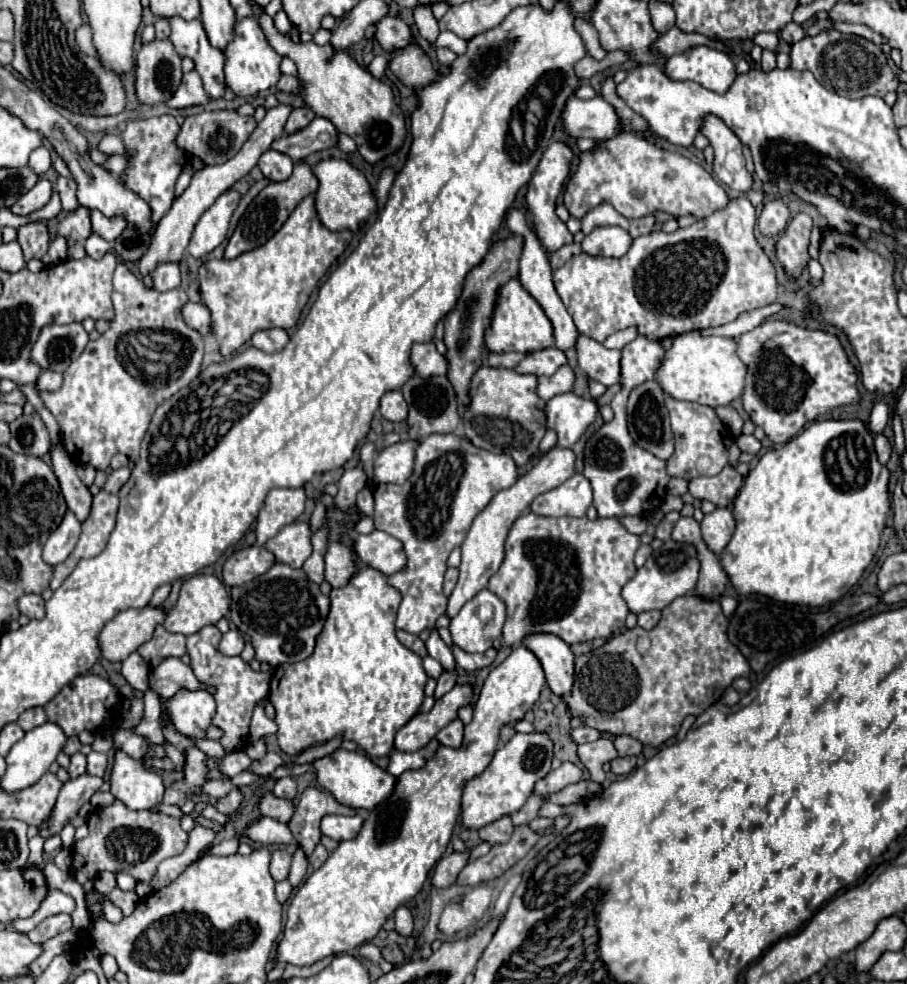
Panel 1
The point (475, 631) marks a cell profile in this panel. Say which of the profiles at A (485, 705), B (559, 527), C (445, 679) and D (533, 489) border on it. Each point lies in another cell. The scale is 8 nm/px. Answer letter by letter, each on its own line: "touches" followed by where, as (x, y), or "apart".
A: apart
B: touches (505, 607)
C: apart
D: touches (467, 601)

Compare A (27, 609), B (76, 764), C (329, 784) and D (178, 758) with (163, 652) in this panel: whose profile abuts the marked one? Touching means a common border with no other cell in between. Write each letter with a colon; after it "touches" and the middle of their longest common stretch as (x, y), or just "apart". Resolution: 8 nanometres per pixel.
A: apart
B: apart
C: apart
D: apart

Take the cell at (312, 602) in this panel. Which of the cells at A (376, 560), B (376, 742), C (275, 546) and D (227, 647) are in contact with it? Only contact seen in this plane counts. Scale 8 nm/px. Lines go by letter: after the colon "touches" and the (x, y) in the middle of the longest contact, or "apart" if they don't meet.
A: apart
B: touches (315, 640)
C: touches (288, 565)
D: touches (240, 632)

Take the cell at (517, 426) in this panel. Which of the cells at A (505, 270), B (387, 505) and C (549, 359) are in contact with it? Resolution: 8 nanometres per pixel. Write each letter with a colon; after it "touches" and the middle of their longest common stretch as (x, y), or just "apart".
A: touches (469, 388)
B: touches (493, 452)
C: touches (525, 373)

